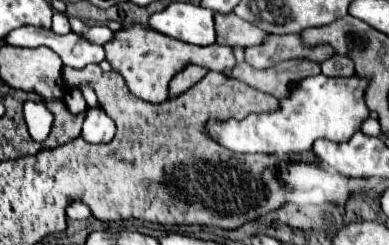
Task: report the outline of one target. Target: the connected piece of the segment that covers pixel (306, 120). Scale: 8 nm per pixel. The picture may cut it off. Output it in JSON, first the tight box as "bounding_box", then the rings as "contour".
{"bounding_box":[207,77,369,155],"contour":[[[307,77],[297,83],[297,89],[291,89],[289,99],[281,99],[281,109],[273,113],[261,113],[261,115],[249,115],[243,121],[223,121],[207,123],[207,133],[215,137],[223,147],[227,147],[233,153],[269,153],[269,155],[289,155],[289,153],[301,153],[309,151],[317,139],[329,139],[329,141],[347,141],[351,139],[353,133],[359,131],[361,123],[369,117],[369,109],[365,105],[365,89],[367,89],[367,79],[357,79],[353,77]]]}

